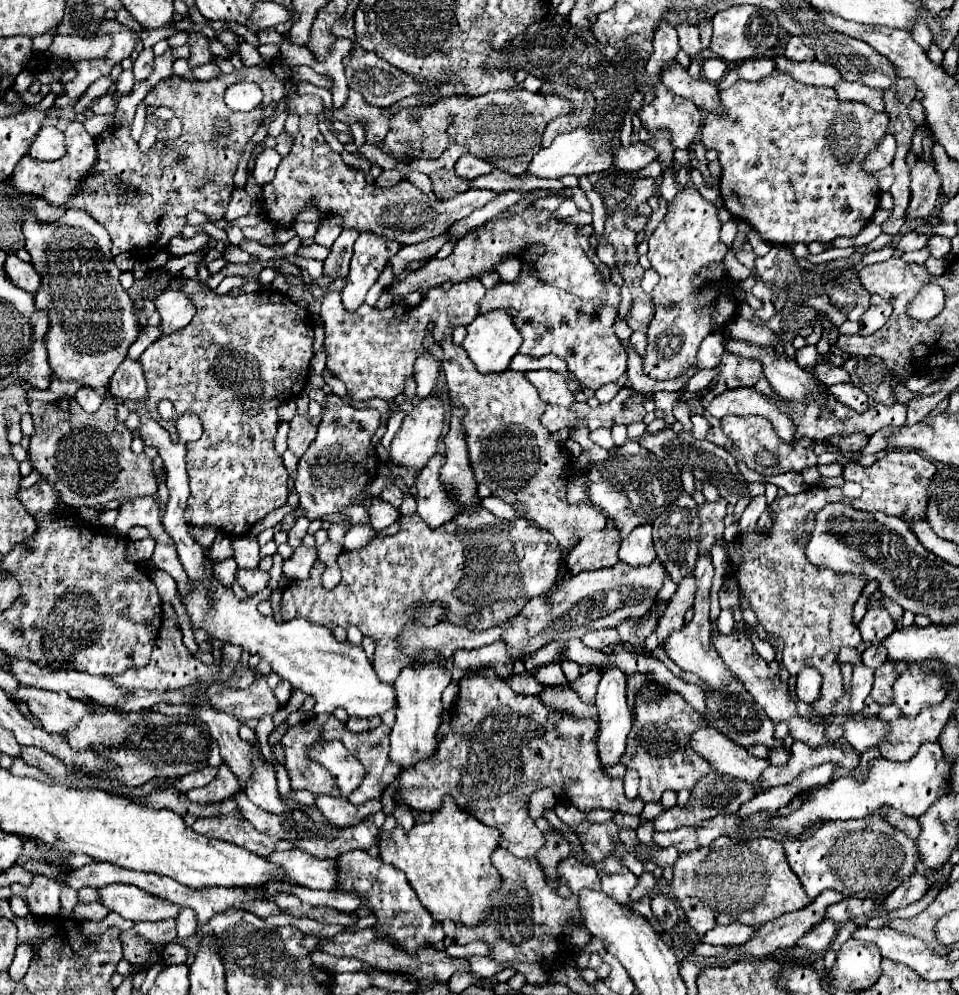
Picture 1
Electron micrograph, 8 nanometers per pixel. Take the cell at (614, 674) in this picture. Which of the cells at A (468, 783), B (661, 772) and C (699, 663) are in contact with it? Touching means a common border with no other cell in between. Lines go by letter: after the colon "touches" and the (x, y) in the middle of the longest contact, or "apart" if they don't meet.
A: touches (597, 748)
B: touches (625, 741)
C: apart

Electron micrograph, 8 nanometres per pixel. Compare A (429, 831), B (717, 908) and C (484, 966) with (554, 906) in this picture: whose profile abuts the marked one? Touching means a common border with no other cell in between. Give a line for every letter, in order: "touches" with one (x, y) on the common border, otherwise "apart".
A: touches (491, 895)
B: apart
C: touches (493, 961)

